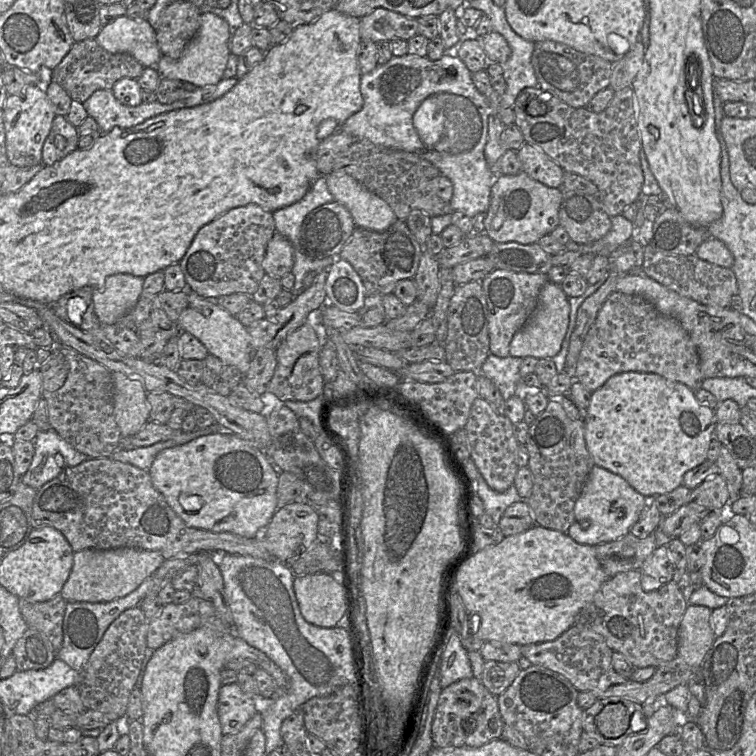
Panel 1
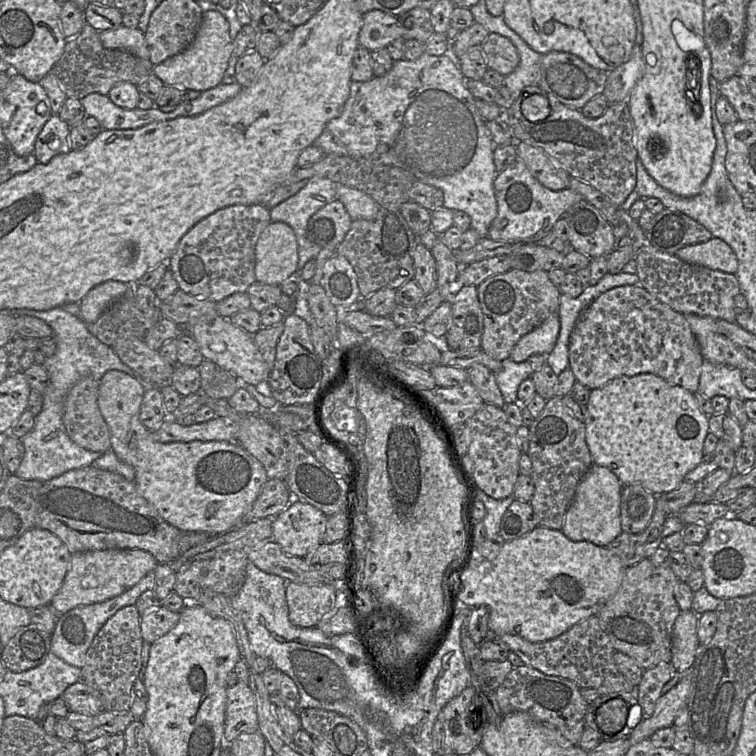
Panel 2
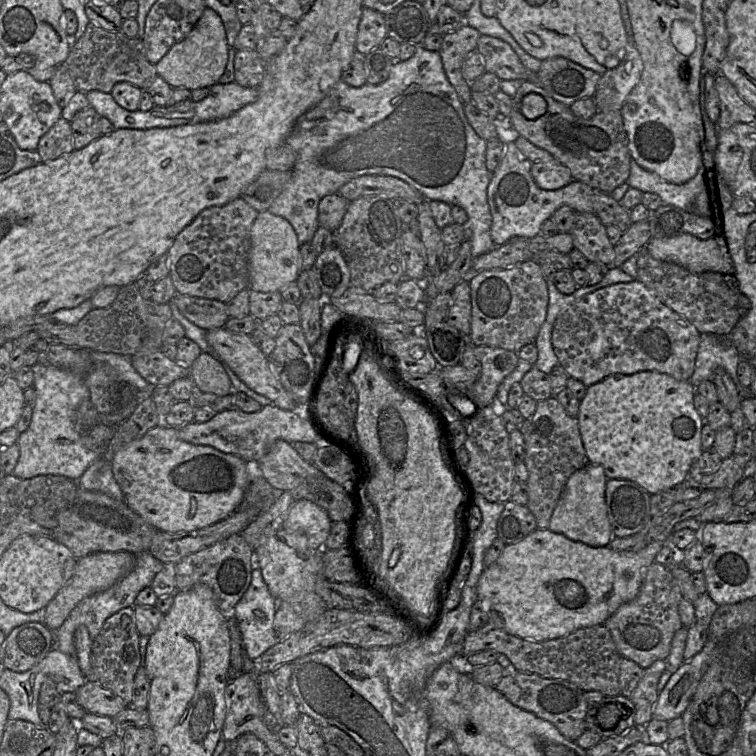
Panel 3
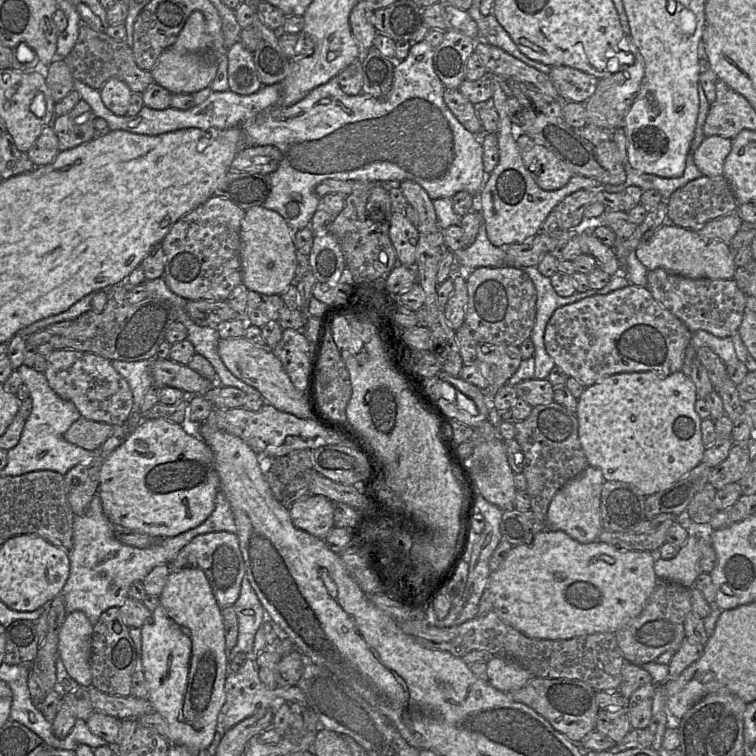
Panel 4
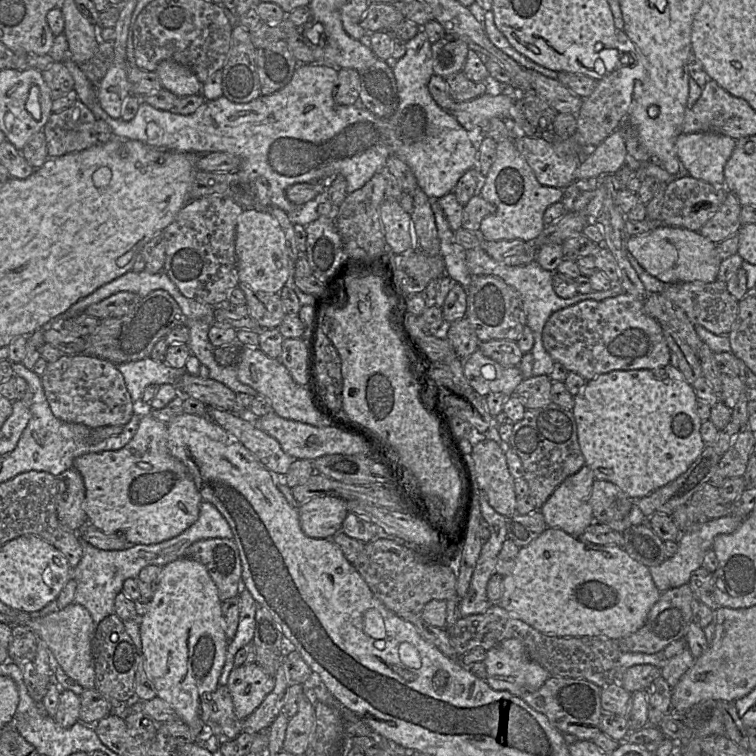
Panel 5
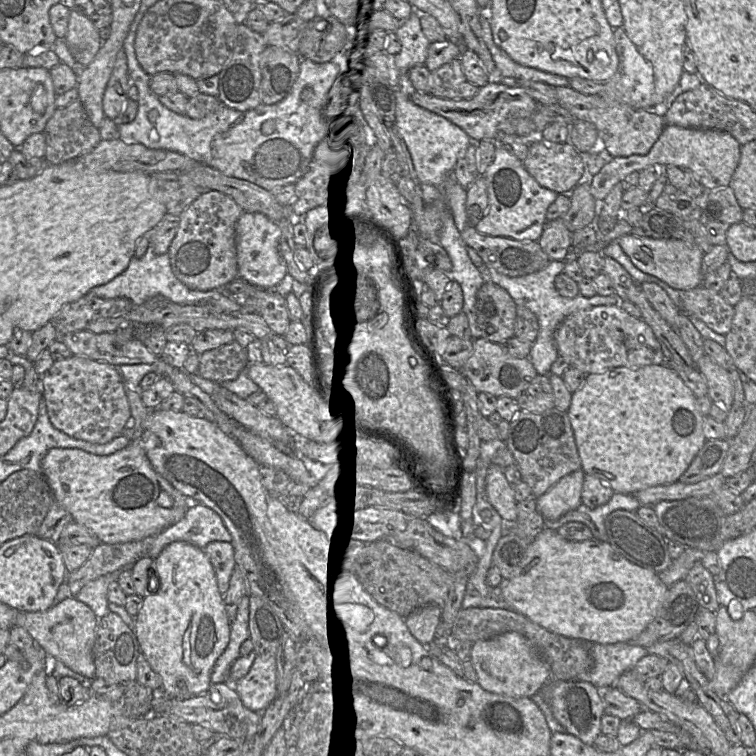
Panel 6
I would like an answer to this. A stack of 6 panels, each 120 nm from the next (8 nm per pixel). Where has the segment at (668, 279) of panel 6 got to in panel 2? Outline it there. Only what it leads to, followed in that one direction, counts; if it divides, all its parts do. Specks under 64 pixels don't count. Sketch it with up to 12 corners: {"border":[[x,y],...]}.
{"border":[[722,239],[687,245],[681,260],[735,274],[737,256]]}

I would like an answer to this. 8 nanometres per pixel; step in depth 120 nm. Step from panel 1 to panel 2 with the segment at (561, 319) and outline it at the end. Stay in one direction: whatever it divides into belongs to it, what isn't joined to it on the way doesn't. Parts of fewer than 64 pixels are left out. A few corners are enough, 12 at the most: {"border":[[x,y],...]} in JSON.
{"border":[[558,313],[522,336],[510,353],[515,362],[548,355],[560,332]]}

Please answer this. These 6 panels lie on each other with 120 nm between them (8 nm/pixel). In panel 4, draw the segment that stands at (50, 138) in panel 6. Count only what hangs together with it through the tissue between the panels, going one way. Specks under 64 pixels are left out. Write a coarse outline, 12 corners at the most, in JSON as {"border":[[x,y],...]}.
{"border":[[82,99],[51,126],[59,151],[92,140],[95,118]]}

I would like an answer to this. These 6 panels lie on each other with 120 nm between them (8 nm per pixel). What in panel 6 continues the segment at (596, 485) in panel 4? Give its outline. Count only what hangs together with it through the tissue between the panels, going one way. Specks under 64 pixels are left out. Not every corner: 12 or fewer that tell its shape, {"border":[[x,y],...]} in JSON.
{"border":[[582,468],[536,499],[545,520],[557,520],[582,504]]}

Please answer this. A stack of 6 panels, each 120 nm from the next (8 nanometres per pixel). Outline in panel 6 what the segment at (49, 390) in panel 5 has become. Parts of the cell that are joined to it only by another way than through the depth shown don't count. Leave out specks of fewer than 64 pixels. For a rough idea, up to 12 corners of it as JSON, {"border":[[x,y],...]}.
{"border":[[87,356],[40,378],[52,425],[105,444],[130,424],[119,368]]}

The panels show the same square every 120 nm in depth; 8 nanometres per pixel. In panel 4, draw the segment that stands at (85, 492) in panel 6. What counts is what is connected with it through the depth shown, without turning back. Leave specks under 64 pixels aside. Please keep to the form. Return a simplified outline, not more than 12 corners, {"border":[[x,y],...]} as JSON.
{"border":[[145,418],[105,458],[115,527],[170,538],[211,515],[213,451]]}

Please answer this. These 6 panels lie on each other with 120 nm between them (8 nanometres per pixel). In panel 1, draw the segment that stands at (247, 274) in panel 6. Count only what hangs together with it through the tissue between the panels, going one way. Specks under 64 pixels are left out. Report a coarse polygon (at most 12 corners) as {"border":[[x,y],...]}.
{"border":[[276,232],[262,261],[265,273],[281,279],[291,273],[294,248]]}

